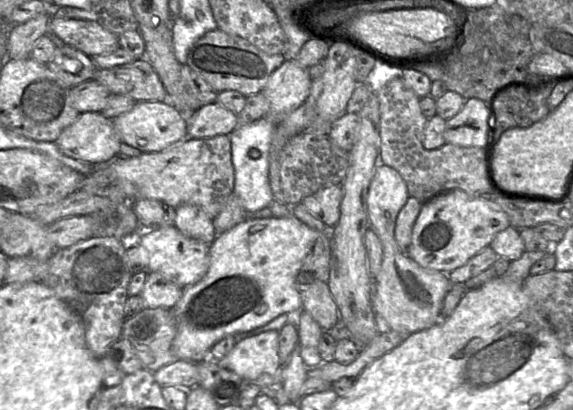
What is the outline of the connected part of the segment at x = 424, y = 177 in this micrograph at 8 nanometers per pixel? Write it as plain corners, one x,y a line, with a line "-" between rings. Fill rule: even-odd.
401,76
389,81
377,93
380,103
380,155
385,165
397,170
405,180
408,193
420,202
450,190
462,190
469,194
496,196
490,179
482,147
463,147
450,143
427,150
423,145
424,130
428,119
420,108
420,100
409,89

